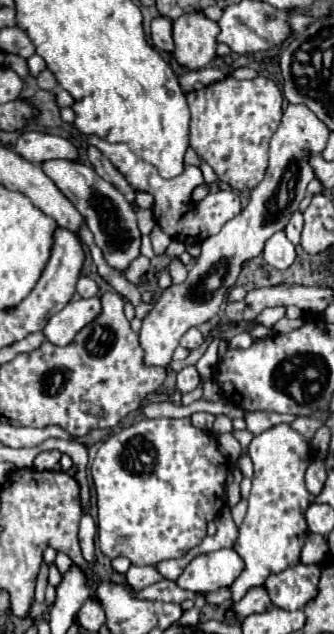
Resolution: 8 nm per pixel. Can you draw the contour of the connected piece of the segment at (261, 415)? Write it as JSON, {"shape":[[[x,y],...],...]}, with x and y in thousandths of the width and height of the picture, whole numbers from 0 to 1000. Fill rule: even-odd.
{"shape":[[[734,647],[740,678],[757,681],[763,688],[841,669],[841,666],[871,669],[871,662],[883,662],[877,653],[829,653],[829,650],[799,650],[799,647]]]}

